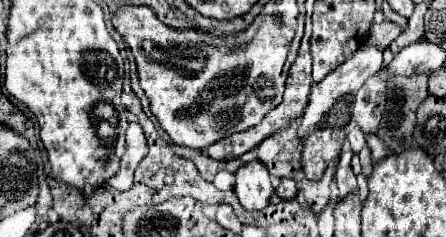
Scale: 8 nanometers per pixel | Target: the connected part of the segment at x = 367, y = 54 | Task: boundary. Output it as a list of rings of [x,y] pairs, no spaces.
[[[364,45],[360,51],[356,51],[346,63],[342,63],[340,67],[336,67],[330,75],[326,75],[326,79],[322,79],[320,83],[312,85],[310,89],[310,101],[308,107],[304,111],[304,115],[300,117],[300,125],[298,125],[298,137],[304,139],[308,135],[308,131],[322,119],[325,111],[329,111],[333,104],[343,95],[356,93],[365,83],[368,77],[376,75],[382,67],[382,51],[372,47],[372,45]]]

